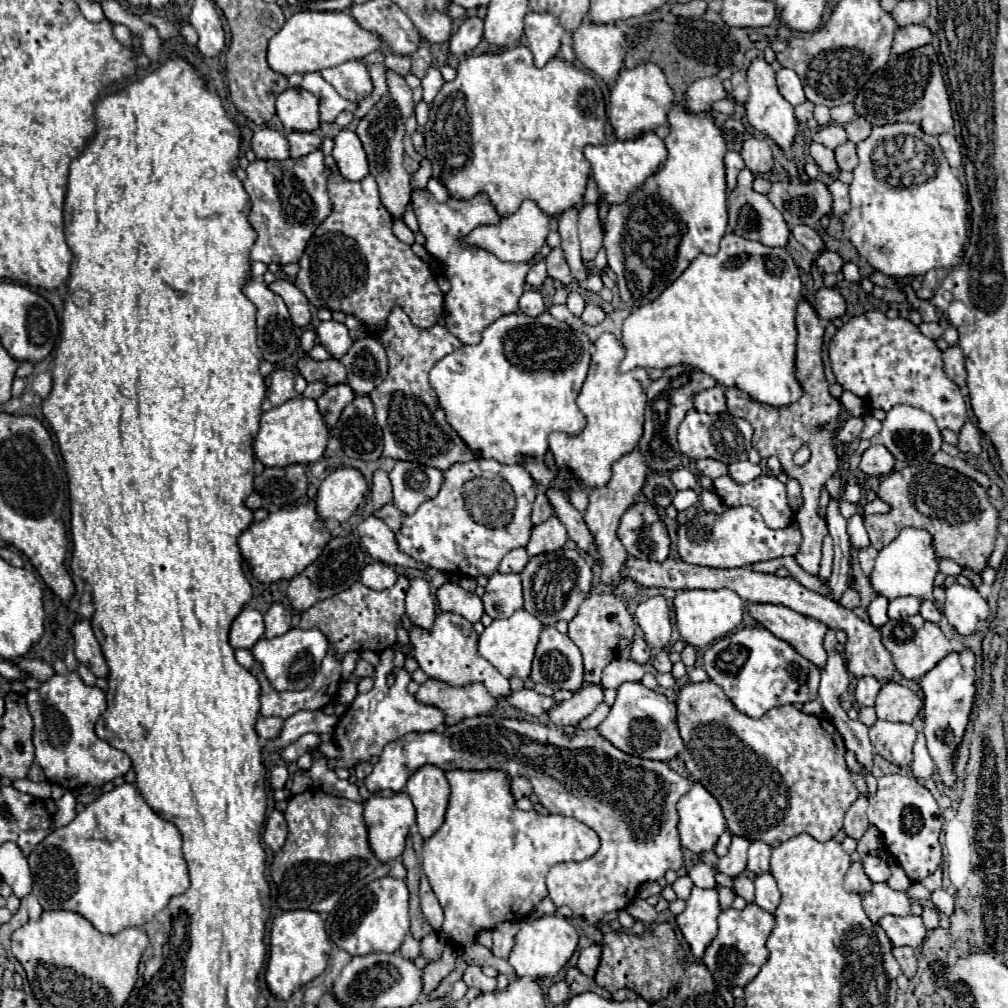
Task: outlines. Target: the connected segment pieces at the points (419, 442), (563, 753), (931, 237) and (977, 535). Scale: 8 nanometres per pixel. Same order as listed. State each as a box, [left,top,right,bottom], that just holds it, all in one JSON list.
[[369,307,479,469],[365,715,691,923],[843,123,967,277],[865,461,1001,573]]

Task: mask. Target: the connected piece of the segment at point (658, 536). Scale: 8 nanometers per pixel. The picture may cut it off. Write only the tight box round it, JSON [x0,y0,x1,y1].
[617,501,671,561]

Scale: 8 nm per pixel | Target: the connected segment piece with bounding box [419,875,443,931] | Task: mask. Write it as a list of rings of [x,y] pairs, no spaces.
[[[421,875],[421,887],[419,887],[419,899],[421,899],[421,911],[423,911],[423,919],[435,929],[439,931],[443,925],[443,909],[427,881],[425,875]]]

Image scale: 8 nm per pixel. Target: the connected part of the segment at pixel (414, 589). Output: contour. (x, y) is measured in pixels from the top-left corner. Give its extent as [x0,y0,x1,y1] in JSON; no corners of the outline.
[405,579,437,629]

